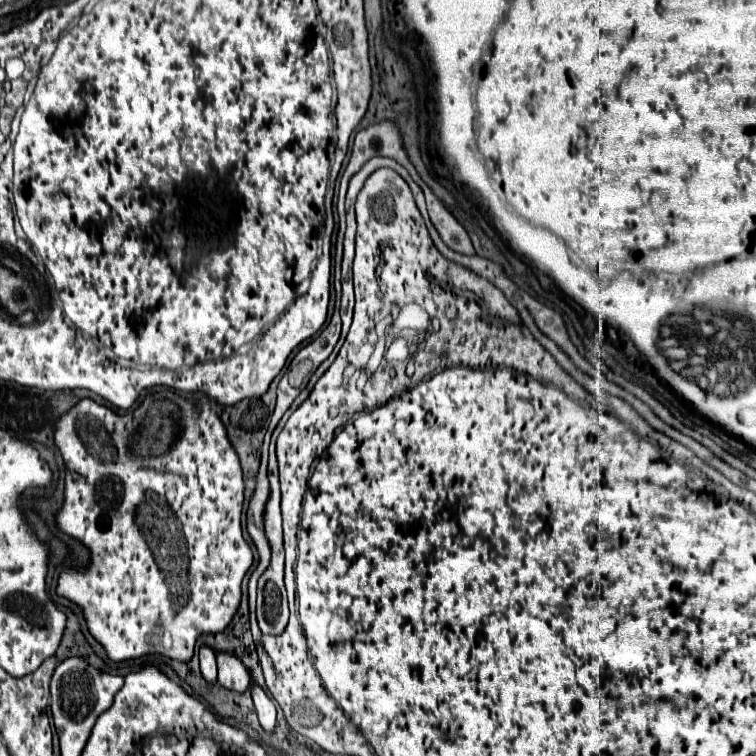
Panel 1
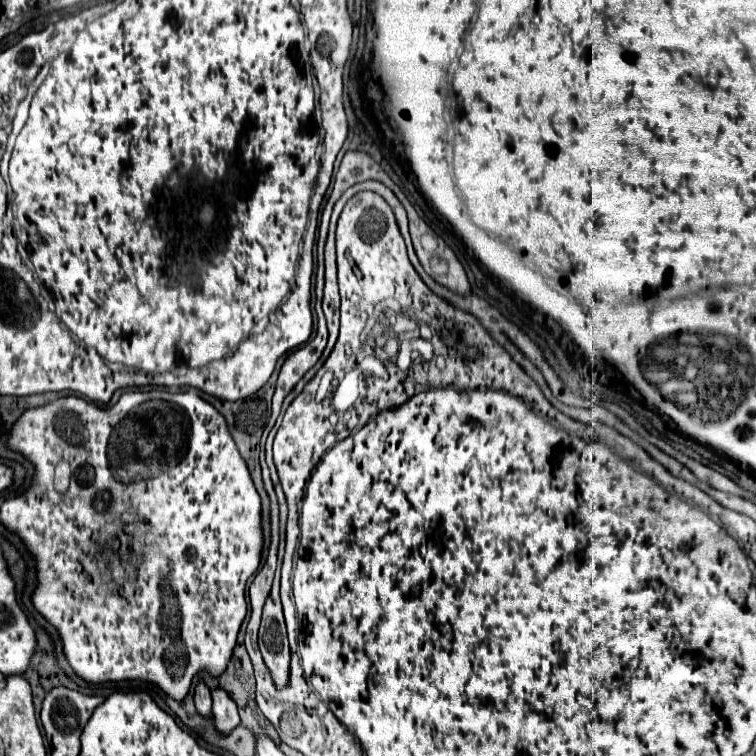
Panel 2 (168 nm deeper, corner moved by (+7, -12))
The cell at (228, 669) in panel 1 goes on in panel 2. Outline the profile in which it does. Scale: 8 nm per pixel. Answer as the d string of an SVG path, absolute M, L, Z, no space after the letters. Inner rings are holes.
M213 690L213 724L215 730L225 736L231 734L239 726L239 712L235 702L225 696L223 690Z

